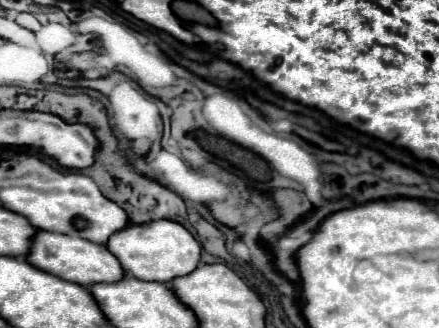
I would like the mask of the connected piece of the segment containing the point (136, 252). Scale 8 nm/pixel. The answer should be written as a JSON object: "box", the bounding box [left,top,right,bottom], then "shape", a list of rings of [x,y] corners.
{"box":[107,220,201,282],"shape":[[[155,220],[145,224],[129,224],[111,234],[107,240],[107,250],[121,262],[125,274],[139,280],[171,282],[173,278],[189,274],[197,268],[201,244],[181,224],[171,220]]]}

